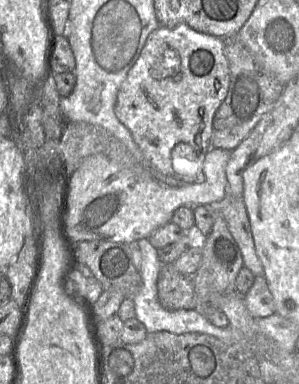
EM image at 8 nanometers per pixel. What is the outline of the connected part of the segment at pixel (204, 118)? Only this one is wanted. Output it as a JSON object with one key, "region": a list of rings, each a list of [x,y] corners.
{"region":[[[183,22],[173,28],[159,26],[149,34],[139,58],[120,86],[115,114],[140,148],[144,166],[181,182],[201,183],[204,181],[202,165],[205,155],[213,148],[213,119],[227,96],[229,85],[230,67],[225,54],[225,39],[198,32]]]}

